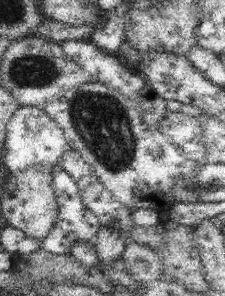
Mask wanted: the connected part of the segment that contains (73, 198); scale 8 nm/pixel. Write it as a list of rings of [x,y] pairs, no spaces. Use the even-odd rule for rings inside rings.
[[[57,169],[53,178],[53,191],[58,203],[58,216],[52,230],[43,238],[40,251],[60,255],[68,253],[76,242],[91,242],[102,226],[99,220],[84,206],[75,181],[63,169]]]

